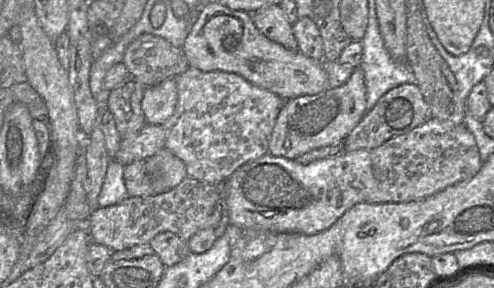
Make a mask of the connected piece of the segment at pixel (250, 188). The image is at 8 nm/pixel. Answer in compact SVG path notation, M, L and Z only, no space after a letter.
M366 149L309 164L266 153L238 167L221 183L221 193L229 223L244 231L312 235L328 229L355 204L366 202L371 174L371 152Z

